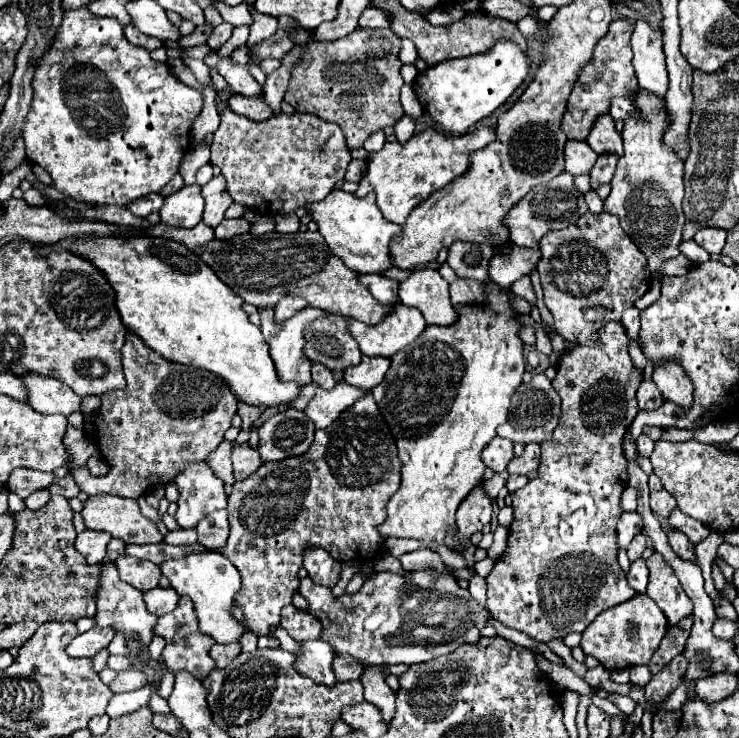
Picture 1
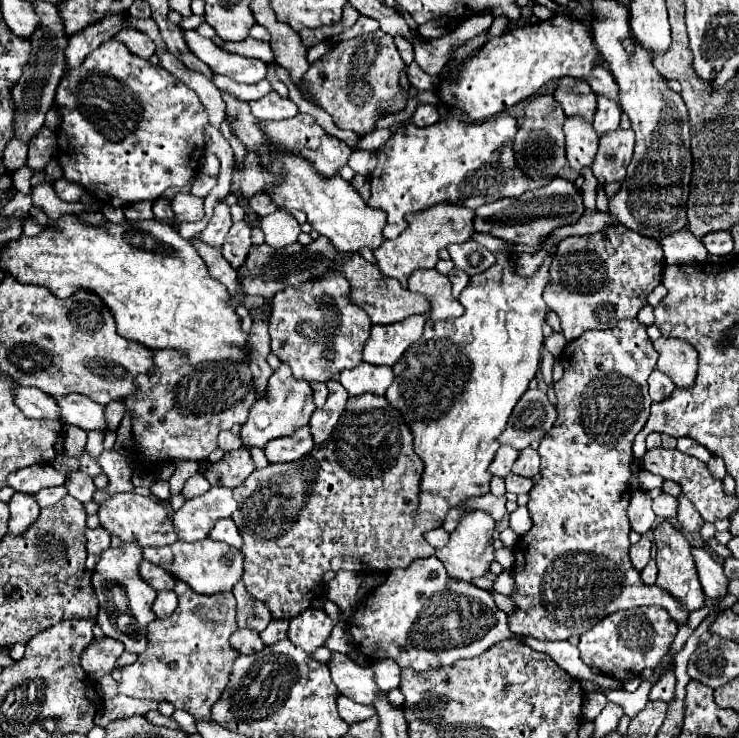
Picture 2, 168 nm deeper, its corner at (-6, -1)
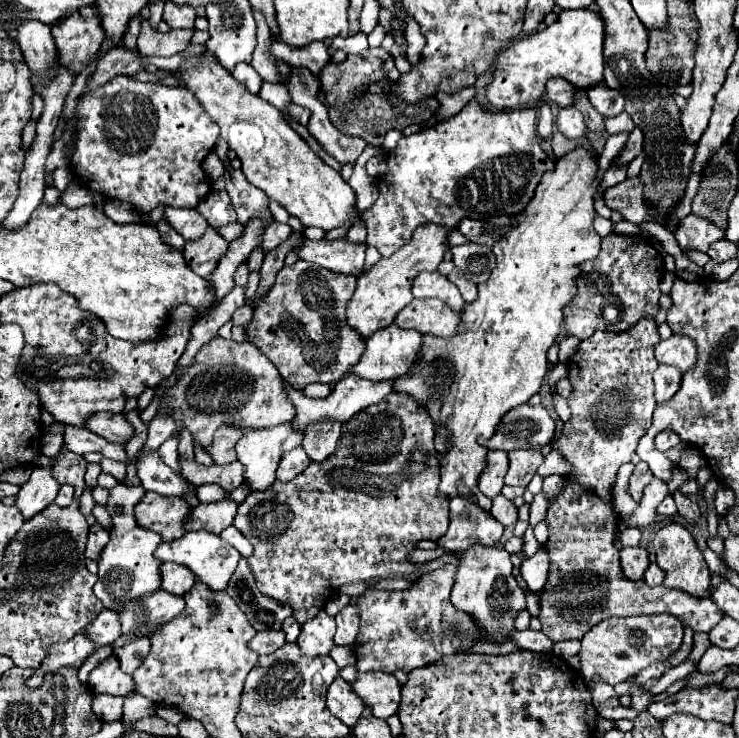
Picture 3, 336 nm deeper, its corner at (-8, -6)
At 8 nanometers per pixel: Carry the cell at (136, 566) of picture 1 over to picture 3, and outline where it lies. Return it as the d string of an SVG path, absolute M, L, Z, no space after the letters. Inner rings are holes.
M165 562L161 566L161 574L163 574L161 588L171 594L177 594L177 596L183 596L197 582L197 578L195 578L195 574L191 574L191 570L187 570L185 566L173 564L173 562Z

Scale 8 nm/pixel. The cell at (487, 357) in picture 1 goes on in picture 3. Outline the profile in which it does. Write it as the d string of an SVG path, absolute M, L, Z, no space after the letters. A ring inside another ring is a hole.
M575 148L557 160L555 170L543 174L535 196L515 218L517 224L509 228L503 238L499 238L499 242L495 242L493 254L497 258L497 268L491 272L487 282L477 286L479 298L473 304L465 304L459 334L453 338L433 338L431 334L425 334L421 346L423 358L411 368L409 376L397 378L393 382L395 392L419 398L431 414L433 422L437 426L443 424L451 434L451 448L445 456L439 456L439 494L443 496L453 498L457 494L457 482L463 480L465 486L477 496L477 504L485 511L491 509L491 500L477 488L477 478L487 464L487 448L477 444L477 438L489 440L503 414L519 404L525 404L541 388L549 364L547 350L553 346L553 342L557 342L561 334L563 308L577 294L577 278L581 274L579 264L587 258L595 258L601 250L601 238L593 228L595 194L601 184L597 170L597 154L589 152L587 148Z

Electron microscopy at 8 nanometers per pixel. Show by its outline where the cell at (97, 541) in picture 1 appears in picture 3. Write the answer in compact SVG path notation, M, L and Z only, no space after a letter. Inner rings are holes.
M95 522L89 530L89 538L87 538L87 548L85 548L85 558L91 562L91 564L97 564L99 560L99 554L101 550L105 548L105 544L109 542L109 532L99 524Z

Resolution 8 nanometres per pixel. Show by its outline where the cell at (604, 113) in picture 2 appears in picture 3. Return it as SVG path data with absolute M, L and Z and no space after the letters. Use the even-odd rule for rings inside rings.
M599 82L599 86L591 86L591 90L587 90L587 96L593 108L603 116L617 116L625 104L623 94L619 94L617 90L611 90L605 82Z

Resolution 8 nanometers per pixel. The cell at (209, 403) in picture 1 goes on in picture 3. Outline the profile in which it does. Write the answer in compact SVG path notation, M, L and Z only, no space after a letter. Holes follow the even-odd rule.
M215 336L199 350L193 364L183 370L179 384L161 398L161 408L167 406L173 408L179 426L173 436L181 436L181 430L187 428L203 448L211 444L213 432L221 424L251 430L287 424L295 418L295 406L275 366L249 342L239 344L221 336Z

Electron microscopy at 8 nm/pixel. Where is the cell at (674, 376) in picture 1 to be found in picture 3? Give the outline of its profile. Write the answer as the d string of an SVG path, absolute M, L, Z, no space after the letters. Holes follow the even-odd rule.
M673 334L669 340L661 340L655 346L655 358L659 364L673 364L681 372L687 372L697 362L695 340L681 334Z

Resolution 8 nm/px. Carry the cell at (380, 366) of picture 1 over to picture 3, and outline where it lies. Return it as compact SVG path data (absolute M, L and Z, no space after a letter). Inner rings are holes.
M353 374L345 376L343 380L339 380L339 382L333 386L331 394L329 394L327 398L321 398L321 400L307 398L303 392L293 390L287 382L283 382L283 384L285 384L285 388L287 388L289 396L291 396L291 402L293 402L295 408L297 408L297 416L295 416L295 420L293 420L293 430L299 432L299 434L305 434L307 426L311 426L311 424L315 424L315 422L323 422L323 420L335 420L335 422L341 422L341 424L343 424L343 422L347 422L355 412L359 412L359 410L363 410L363 408L367 408L367 406L371 406L371 404L381 402L381 400L391 392L391 380L387 380L387 382L371 382L371 380L357 378L357 376L353 376Z

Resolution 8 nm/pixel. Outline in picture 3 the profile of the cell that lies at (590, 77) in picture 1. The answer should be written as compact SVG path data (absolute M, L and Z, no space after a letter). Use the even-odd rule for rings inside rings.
M551 78L551 82L547 82L545 86L545 94L559 108L573 106L573 86L565 78Z

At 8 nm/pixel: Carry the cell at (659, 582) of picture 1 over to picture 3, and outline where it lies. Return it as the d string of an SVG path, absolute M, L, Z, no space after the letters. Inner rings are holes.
M673 522L669 526L663 526L655 538L653 538L653 550L655 550L655 556L657 556L657 564L665 570L665 580L663 580L663 586L667 588L677 588L677 590L685 590L693 596L699 596L699 598L707 598L709 592L709 578L711 578L711 572L707 568L707 562L703 560L703 554L701 550L697 548L693 536L687 532L687 528L683 528L681 524Z

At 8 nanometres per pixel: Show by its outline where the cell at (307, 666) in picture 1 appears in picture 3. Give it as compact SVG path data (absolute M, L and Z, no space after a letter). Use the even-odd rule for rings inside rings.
M385 672L357 674L357 680L351 686L363 698L363 702L373 710L377 718L387 720L389 716L397 714L401 684L393 674L385 674Z

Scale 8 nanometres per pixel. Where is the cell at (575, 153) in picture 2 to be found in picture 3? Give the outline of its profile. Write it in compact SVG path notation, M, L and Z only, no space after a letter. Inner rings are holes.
M573 106L567 110L561 108L555 124L557 124L557 130L563 132L567 138L583 138L587 132L585 122L583 122L583 114Z

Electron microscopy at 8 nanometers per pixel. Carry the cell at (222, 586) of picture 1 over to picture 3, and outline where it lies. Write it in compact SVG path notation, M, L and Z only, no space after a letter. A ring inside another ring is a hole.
M187 532L185 536L177 538L175 542L161 542L159 548L155 550L155 558L161 562L177 562L187 568L191 568L201 582L205 582L211 590L225 590L231 574L237 568L237 562L241 554L223 538L217 534L207 534L207 532Z

